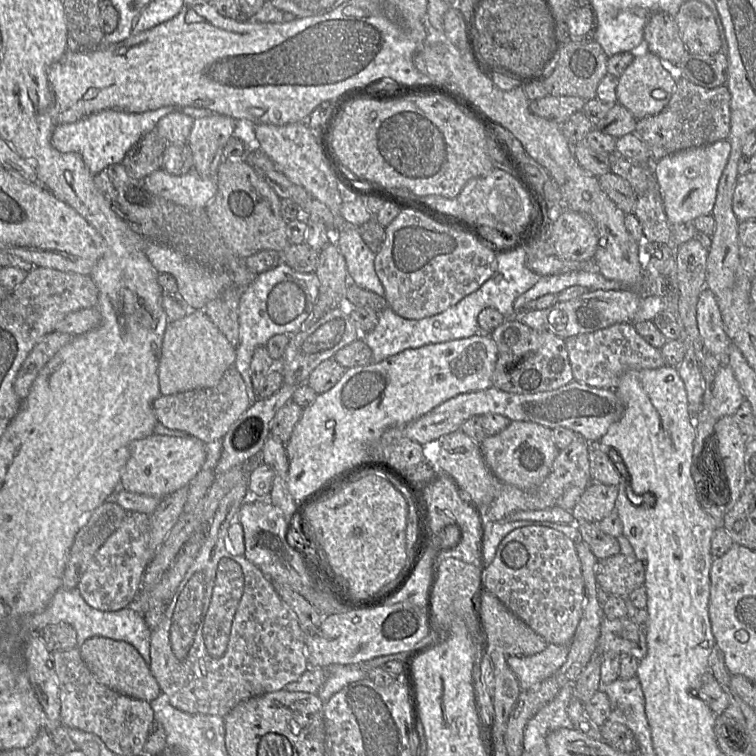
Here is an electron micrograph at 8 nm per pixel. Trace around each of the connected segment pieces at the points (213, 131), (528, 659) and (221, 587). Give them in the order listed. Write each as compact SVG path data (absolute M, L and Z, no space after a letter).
M217 113L194 119L188 145L193 155L194 169L200 175L216 178L223 160L224 146L236 127L236 120Z
M548 644L547 648L530 656L507 656L507 664L517 677L522 690L528 690L551 677L566 660L568 645Z
M246 470L245 478L240 480L226 494L226 496L218 504L212 520L203 527L205 528L205 540L199 554L177 587L171 602L166 609L164 618L158 627L151 631L151 673L157 680L161 692L167 695L170 704L186 713L224 717L238 703L245 701L248 698L284 689L288 683L296 681L309 667L306 657L306 634L301 629L294 613L280 599L279 595L273 588L272 582L261 572L258 567L247 560L245 556L233 555L227 550L228 529L234 521L238 521L238 513L240 508L249 498L248 475Z

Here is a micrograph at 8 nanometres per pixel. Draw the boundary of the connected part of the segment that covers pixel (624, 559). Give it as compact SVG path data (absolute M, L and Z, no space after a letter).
M619 553L598 561L596 581L608 595L628 598L631 592L644 586L645 568L634 555Z

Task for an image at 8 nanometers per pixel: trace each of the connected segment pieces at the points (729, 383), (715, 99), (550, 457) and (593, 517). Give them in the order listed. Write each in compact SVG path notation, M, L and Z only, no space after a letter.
M724 364L716 373L712 394L710 413L717 420L725 416L733 416L745 400L728 364Z
M678 78L672 97L658 114L637 120L633 133L650 152L652 161L658 161L675 152L726 140L730 133L730 102L728 88L708 89Z
M511 421L499 434L487 436L480 448L488 468L499 481L523 490L535 488L546 479L560 451L550 428L523 421Z
M592 481L574 506L572 515L576 521L599 523L615 510L617 496L617 486Z

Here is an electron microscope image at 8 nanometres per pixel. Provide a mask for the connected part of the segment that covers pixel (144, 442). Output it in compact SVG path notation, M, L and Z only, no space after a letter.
M153 434L129 445L130 458L121 483L127 491L165 498L187 486L200 472L206 459L206 443L195 436L175 437Z

